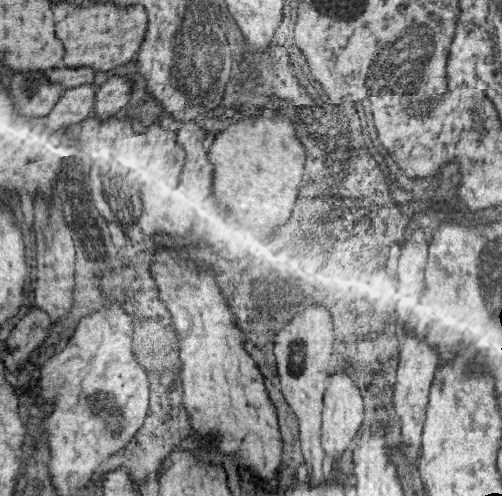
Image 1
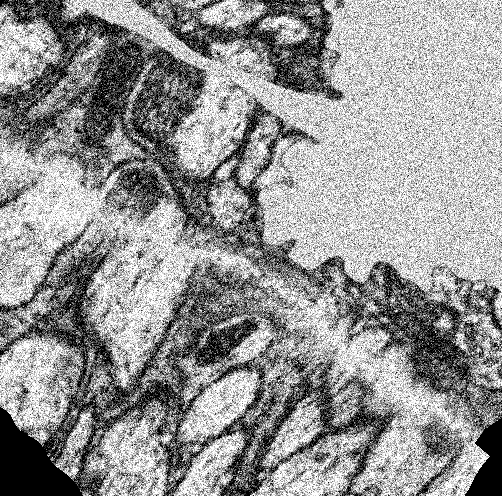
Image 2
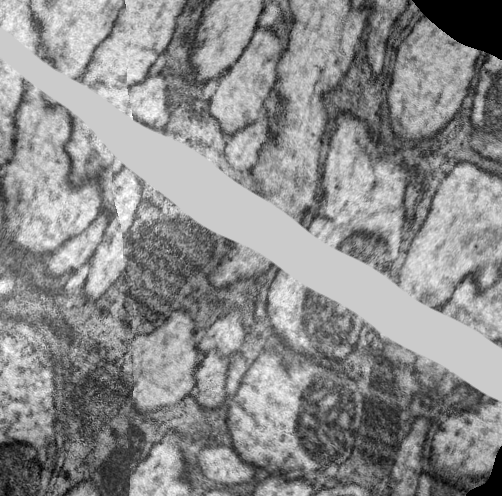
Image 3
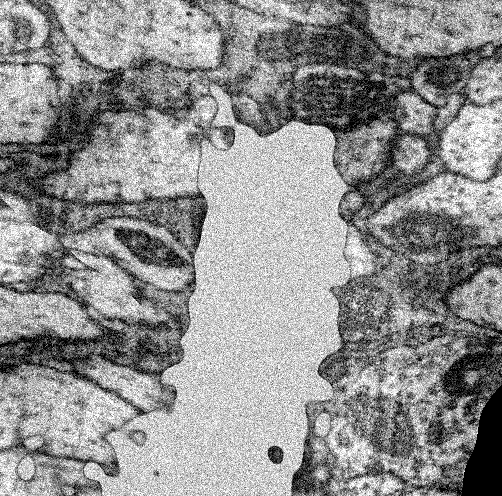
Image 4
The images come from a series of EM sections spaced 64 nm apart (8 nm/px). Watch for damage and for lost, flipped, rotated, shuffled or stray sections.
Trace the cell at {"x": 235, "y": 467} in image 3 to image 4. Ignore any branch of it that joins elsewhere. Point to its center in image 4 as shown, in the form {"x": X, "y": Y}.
{"x": 410, "y": 155}

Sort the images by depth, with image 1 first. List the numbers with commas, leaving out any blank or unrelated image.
1, 4, 2, 3

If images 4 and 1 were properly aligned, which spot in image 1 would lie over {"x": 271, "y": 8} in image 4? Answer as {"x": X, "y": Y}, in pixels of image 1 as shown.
{"x": 61, "y": 251}

